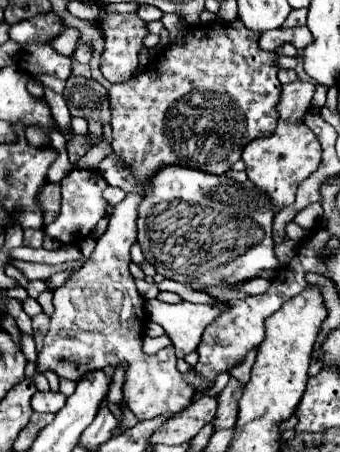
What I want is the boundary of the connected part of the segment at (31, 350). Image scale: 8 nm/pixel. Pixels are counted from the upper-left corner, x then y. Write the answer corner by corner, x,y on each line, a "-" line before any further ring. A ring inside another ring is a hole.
21,336
21,352
29,362
37,362
37,352
35,352
35,342
31,342
31,336

